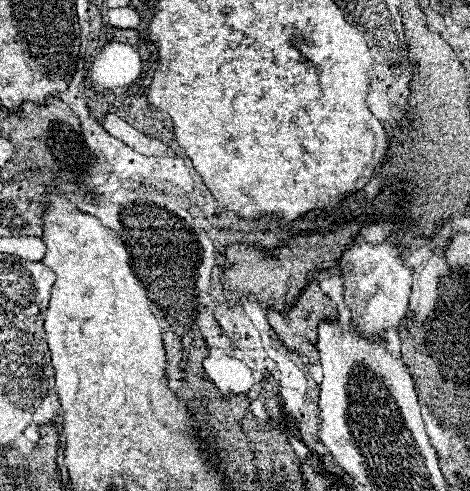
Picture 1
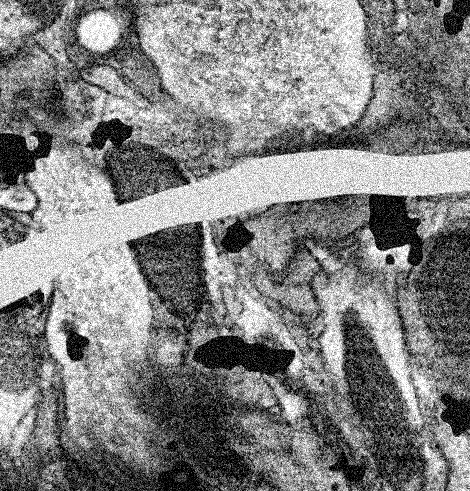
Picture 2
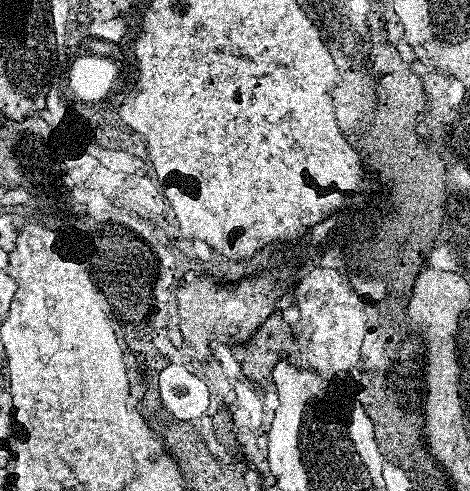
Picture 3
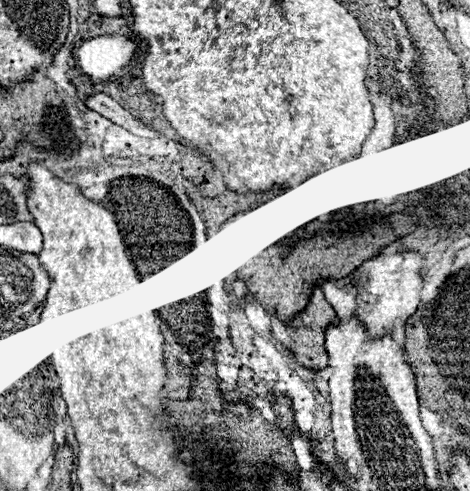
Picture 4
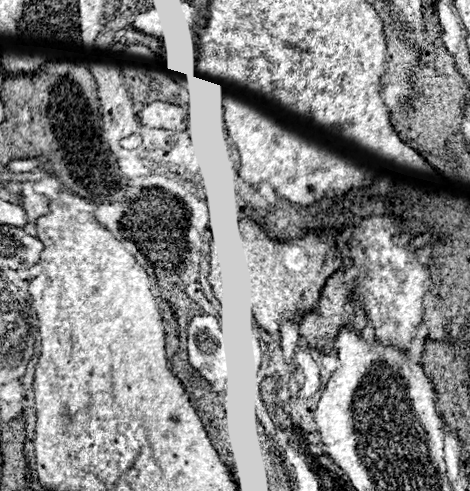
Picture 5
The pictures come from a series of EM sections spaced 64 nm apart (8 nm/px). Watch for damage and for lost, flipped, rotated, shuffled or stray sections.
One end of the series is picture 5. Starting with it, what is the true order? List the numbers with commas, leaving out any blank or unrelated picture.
5, 3, 1, 4, 2

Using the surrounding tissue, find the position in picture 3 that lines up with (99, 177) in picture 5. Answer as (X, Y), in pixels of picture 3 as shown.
(71, 216)

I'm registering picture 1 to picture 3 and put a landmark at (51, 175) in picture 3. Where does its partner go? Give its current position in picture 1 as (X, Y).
(84, 164)

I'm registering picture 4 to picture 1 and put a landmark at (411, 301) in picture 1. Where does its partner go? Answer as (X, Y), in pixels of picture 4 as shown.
(417, 314)

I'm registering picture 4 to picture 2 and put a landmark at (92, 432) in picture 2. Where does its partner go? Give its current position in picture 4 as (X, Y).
(105, 478)

